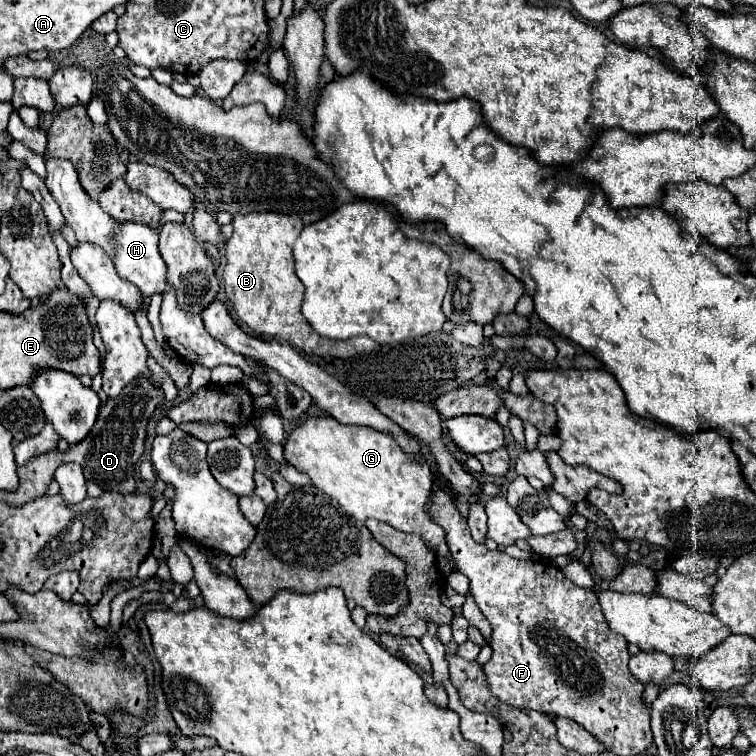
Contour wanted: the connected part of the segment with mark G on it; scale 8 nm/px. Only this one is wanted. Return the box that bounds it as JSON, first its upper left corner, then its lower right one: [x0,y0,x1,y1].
[284,415,450,561]

